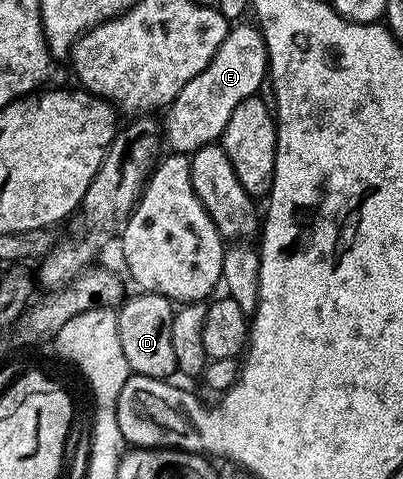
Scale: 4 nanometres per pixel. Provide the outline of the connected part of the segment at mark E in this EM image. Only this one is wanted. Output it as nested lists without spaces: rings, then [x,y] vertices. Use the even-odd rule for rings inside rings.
[[[235,25],[226,36],[224,42],[220,44],[220,49],[213,55],[212,62],[176,94],[174,101],[165,109],[164,115],[164,144],[171,153],[189,154],[195,152],[200,146],[215,143],[227,126],[229,118],[236,106],[246,97],[255,95],[268,78],[269,60],[267,58],[266,43],[263,41],[261,32],[255,25],[244,26]]]

